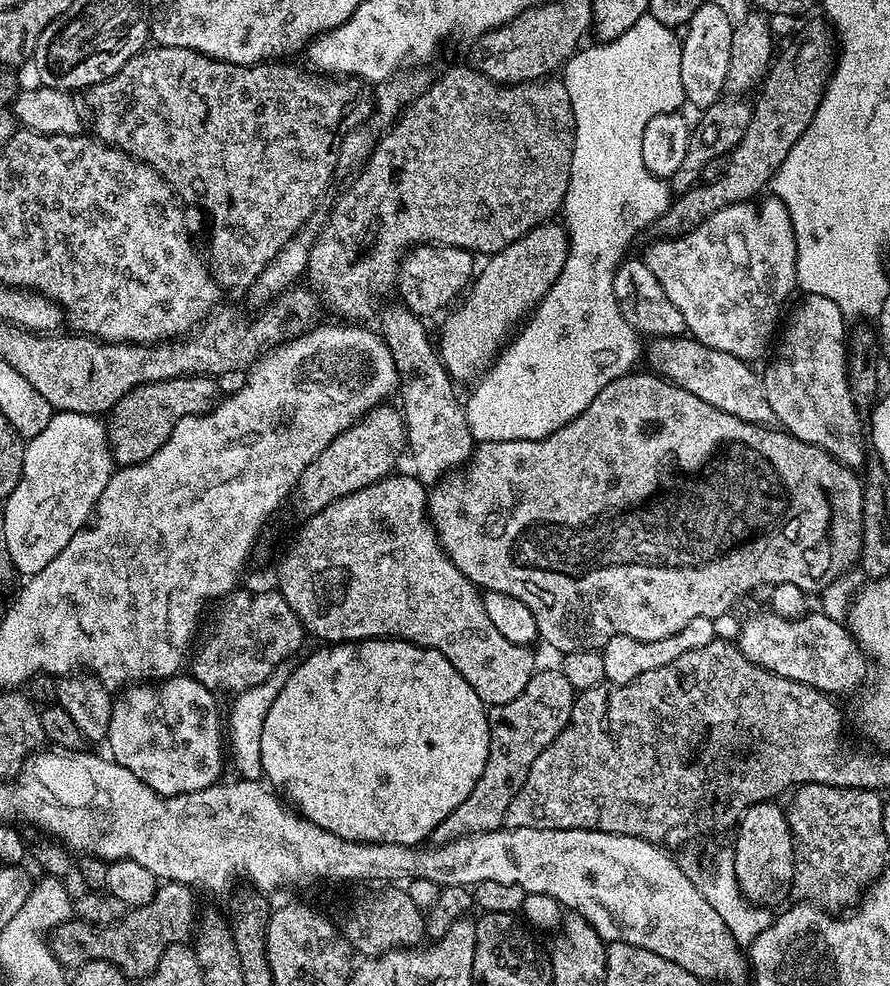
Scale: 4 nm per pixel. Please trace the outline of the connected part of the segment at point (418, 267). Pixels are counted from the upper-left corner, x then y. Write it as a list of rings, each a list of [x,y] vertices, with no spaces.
[[[433,242],[415,245],[398,265],[398,293],[404,299],[405,306],[412,311],[409,313],[416,318],[432,316],[440,311],[443,313],[449,307],[447,304],[471,285],[478,268],[476,260],[477,257],[465,248],[455,248],[449,244]]]

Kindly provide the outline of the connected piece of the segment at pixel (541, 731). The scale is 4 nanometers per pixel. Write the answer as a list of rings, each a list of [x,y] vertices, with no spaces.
[[[552,666],[543,672],[533,672],[530,682],[526,682],[526,690],[505,704],[497,704],[487,709],[488,733],[490,734],[490,750],[486,758],[486,766],[482,770],[482,778],[466,794],[466,802],[458,806],[433,830],[430,837],[433,845],[449,844],[463,836],[476,836],[479,832],[498,832],[505,827],[512,811],[514,794],[522,790],[522,782],[530,774],[530,766],[534,766],[534,758],[558,738],[558,734],[568,725],[572,713],[572,703],[577,693],[566,682],[559,667]]]

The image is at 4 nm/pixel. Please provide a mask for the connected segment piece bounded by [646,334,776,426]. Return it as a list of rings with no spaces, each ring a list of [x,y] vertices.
[[[688,334],[657,335],[655,339],[646,344],[647,367],[653,373],[663,376],[682,390],[690,390],[694,398],[702,398],[702,402],[710,402],[710,406],[718,406],[718,410],[726,410],[726,414],[742,418],[742,422],[765,426],[776,424],[774,409],[766,398],[764,377],[752,369],[755,367],[749,361],[740,360],[722,350],[714,350]]]

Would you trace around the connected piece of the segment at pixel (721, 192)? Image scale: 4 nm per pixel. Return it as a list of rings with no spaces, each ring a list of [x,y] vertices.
[[[820,24],[806,25],[800,37],[781,56],[779,53],[773,59],[768,75],[759,85],[760,97],[752,104],[750,126],[746,126],[742,142],[738,142],[736,149],[730,153],[730,159],[719,177],[697,183],[671,201],[666,212],[654,223],[661,237],[685,236],[718,210],[759,197],[763,188],[765,191],[782,162],[786,162],[786,154],[790,154],[810,126],[824,97],[824,89],[834,67],[834,40],[829,29],[825,28]]]

